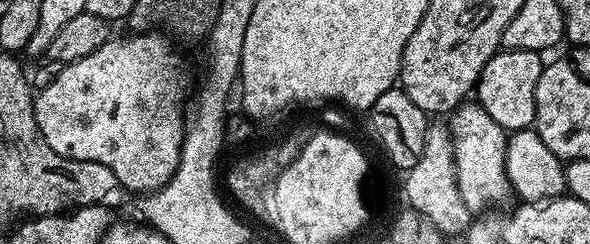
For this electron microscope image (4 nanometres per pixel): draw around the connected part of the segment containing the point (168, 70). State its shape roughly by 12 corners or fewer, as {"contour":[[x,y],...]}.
{"contour":[[164,32],[114,36],[34,96],[51,151],[122,190],[180,163],[189,77]]}

